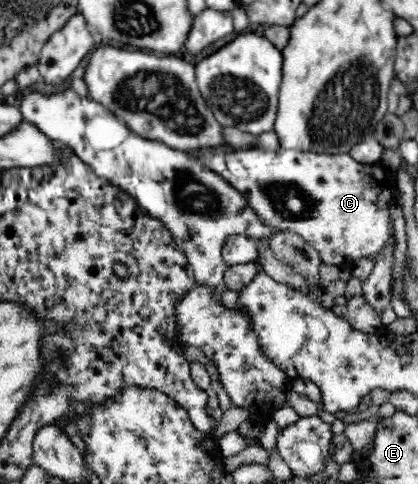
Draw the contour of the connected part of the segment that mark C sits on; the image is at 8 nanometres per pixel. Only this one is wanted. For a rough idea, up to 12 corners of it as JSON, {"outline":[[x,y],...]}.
{"outline":[[188,153],[326,264],[392,240],[397,171],[349,153]]}

